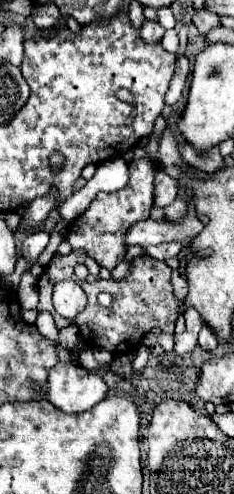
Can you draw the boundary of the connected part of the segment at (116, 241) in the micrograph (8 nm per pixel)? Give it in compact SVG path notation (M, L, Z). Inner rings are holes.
M139 158L129 162L129 182L123 190L111 192L111 194L97 194L97 198L89 204L85 214L75 218L67 232L67 242L73 246L73 250L85 248L91 258L95 258L103 268L113 270L127 250L123 234L133 222L149 218L149 212L153 208L153 180L155 180L157 164L151 158ZM85 220L85 222L83 222ZM117 252L117 256L115 256Z

